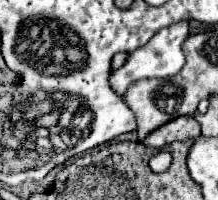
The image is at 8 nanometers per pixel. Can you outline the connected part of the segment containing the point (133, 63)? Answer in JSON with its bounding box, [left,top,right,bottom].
[111,20,189,96]

